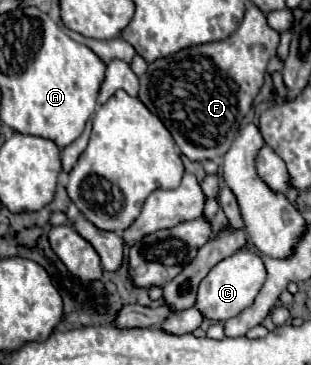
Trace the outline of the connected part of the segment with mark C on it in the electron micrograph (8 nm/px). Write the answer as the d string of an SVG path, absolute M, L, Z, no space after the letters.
M249 250L237 252L235 256L219 262L205 276L205 280L201 282L201 286L197 290L195 306L199 308L199 312L205 318L225 322L225 320L237 316L239 312L243 312L245 308L249 308L253 304L255 296L259 294L259 290L261 290L261 286L265 282L265 276L267 276L267 272L265 272L265 266L263 266L263 260L261 260L259 254L249 252Z

